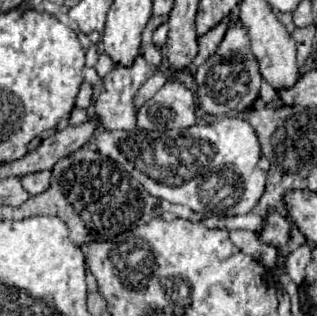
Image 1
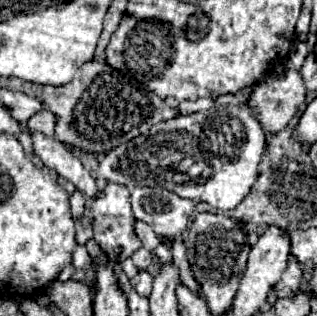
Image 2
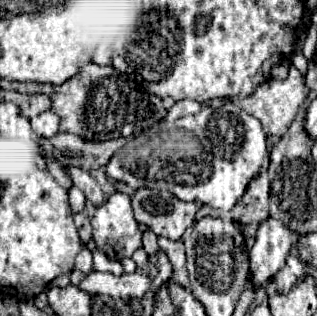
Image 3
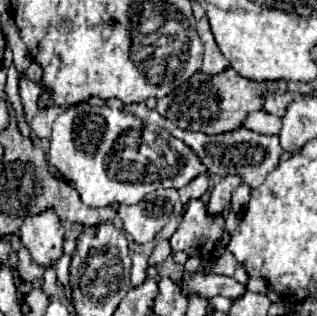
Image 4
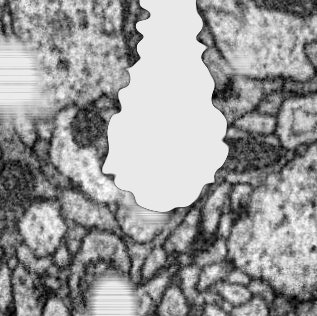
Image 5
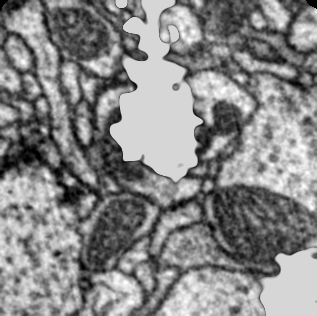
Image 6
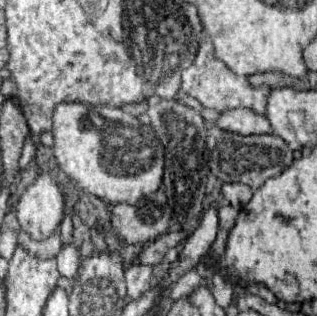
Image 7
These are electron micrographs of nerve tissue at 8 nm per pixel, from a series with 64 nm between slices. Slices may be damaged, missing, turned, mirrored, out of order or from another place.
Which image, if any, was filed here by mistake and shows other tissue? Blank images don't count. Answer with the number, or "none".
none

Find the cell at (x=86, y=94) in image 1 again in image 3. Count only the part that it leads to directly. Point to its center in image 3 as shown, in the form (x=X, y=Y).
(x=77, y=199)

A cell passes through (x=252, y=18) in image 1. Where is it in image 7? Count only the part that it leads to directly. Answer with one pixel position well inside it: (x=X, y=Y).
(x=40, y=211)

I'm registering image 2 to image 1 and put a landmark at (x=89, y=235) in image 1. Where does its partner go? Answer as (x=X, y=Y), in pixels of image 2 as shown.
(x=98, y=73)

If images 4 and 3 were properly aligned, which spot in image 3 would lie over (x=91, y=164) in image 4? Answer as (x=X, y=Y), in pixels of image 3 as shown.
(x=225, y=164)

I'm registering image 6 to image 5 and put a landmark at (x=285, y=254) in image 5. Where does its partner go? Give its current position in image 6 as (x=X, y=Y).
(x=8, y=209)

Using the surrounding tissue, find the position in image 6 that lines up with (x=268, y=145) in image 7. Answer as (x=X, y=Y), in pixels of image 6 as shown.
(x=108, y=256)

